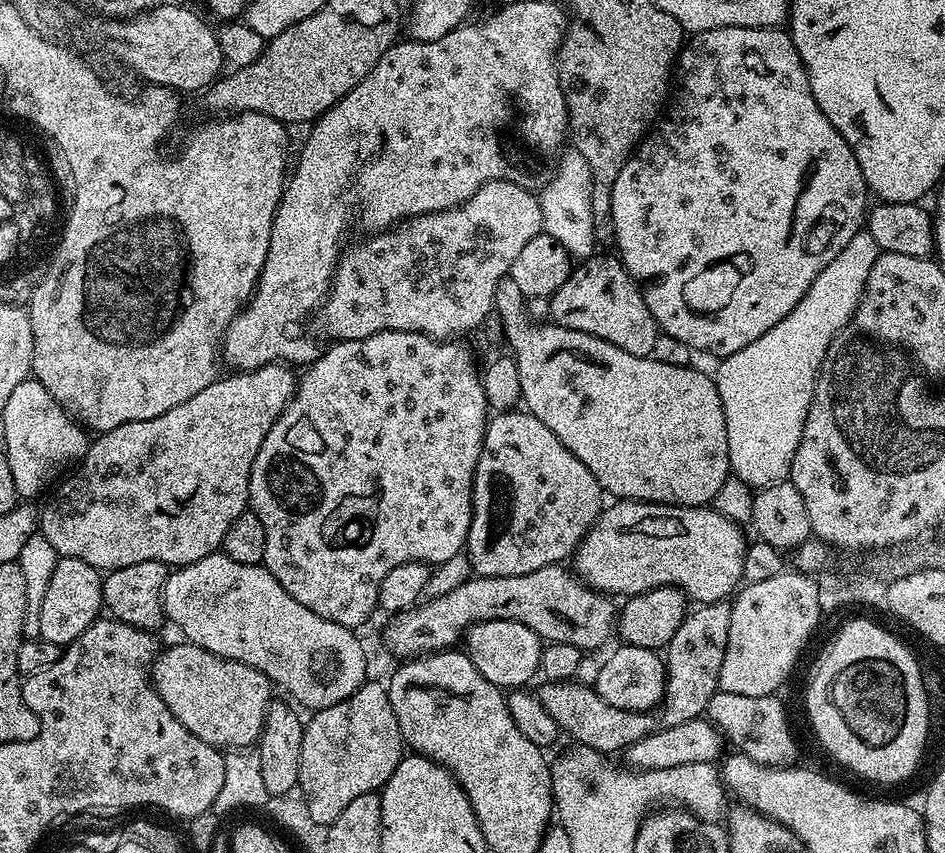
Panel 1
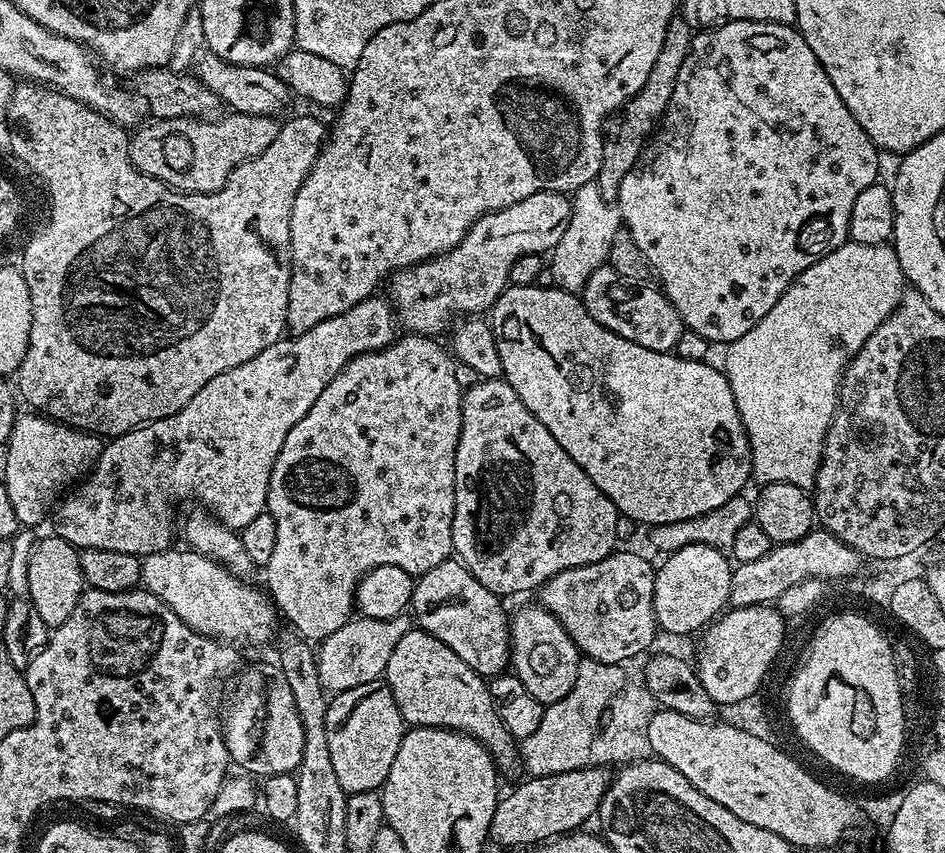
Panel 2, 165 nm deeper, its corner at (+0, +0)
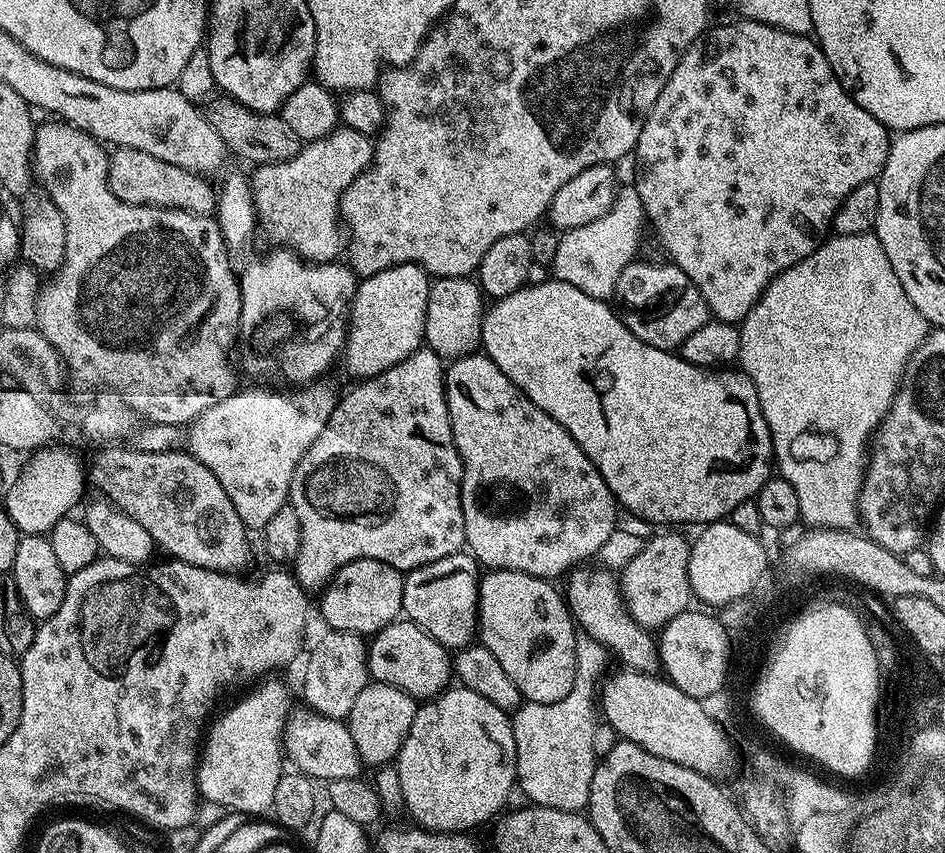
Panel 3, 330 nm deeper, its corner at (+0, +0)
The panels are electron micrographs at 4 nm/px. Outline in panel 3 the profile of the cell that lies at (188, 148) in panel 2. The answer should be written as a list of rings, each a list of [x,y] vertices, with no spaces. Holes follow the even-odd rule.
[[[116,148],[108,157],[108,185],[118,199],[127,204],[153,204],[159,208],[177,208],[199,216],[215,213],[217,189],[211,179],[182,170],[182,166],[170,166],[154,154],[146,154],[133,148]]]

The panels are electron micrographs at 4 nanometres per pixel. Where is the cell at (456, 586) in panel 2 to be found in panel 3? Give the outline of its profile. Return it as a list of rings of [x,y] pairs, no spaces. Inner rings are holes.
[[[461,550],[438,562],[413,568],[404,578],[403,615],[449,650],[467,648],[478,636],[481,569],[476,559]]]

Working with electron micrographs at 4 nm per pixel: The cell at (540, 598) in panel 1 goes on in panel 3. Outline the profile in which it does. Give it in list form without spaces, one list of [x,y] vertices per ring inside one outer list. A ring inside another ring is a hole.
[[[664,530],[661,536],[653,535],[643,541],[643,548],[618,576],[620,595],[624,597],[624,607],[643,628],[659,630],[670,618],[689,611],[694,597],[688,577],[689,541],[679,536],[679,531]]]

